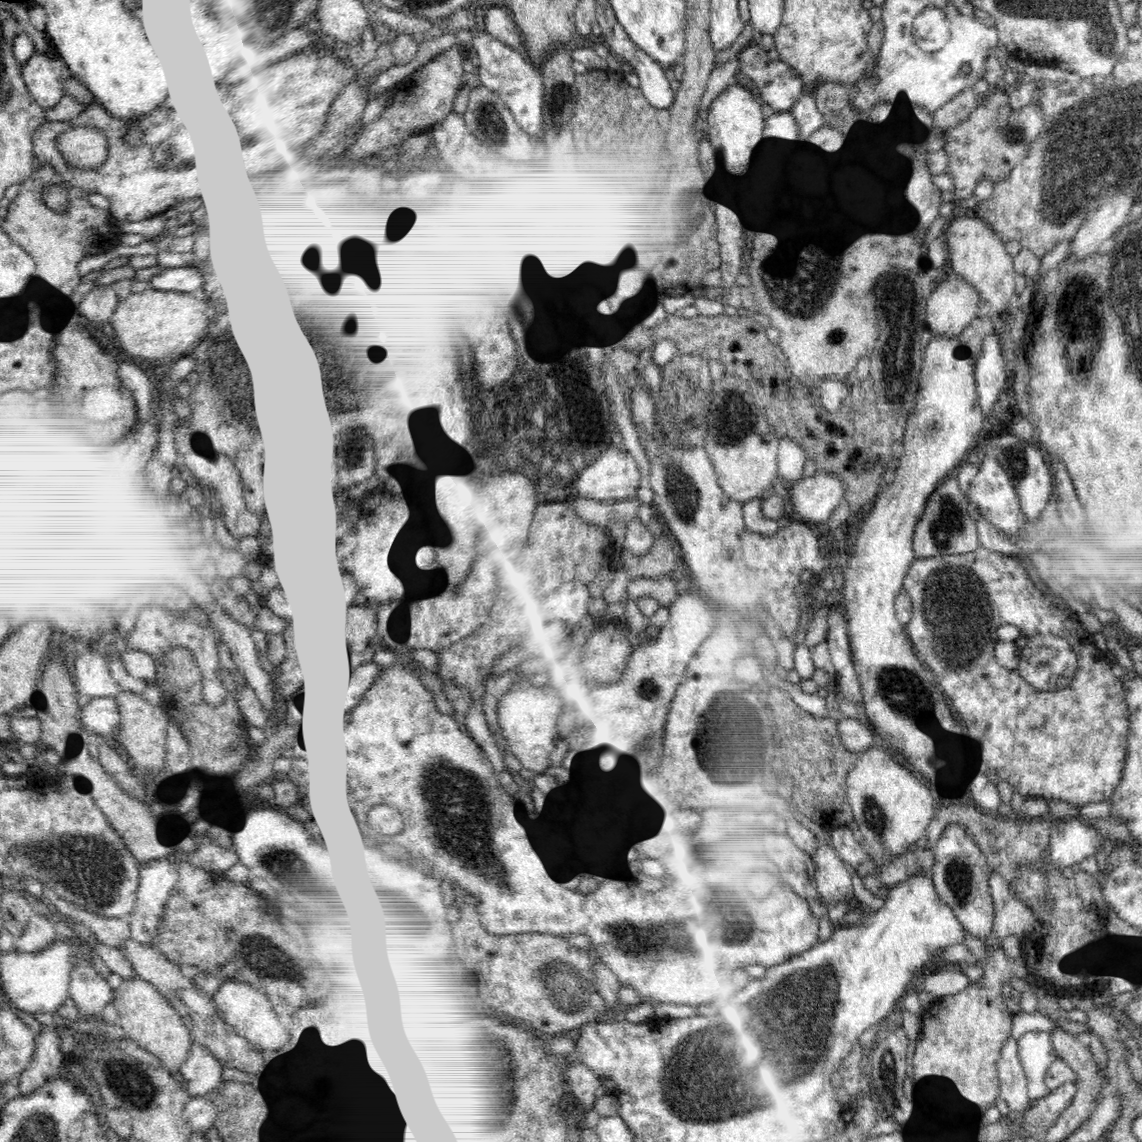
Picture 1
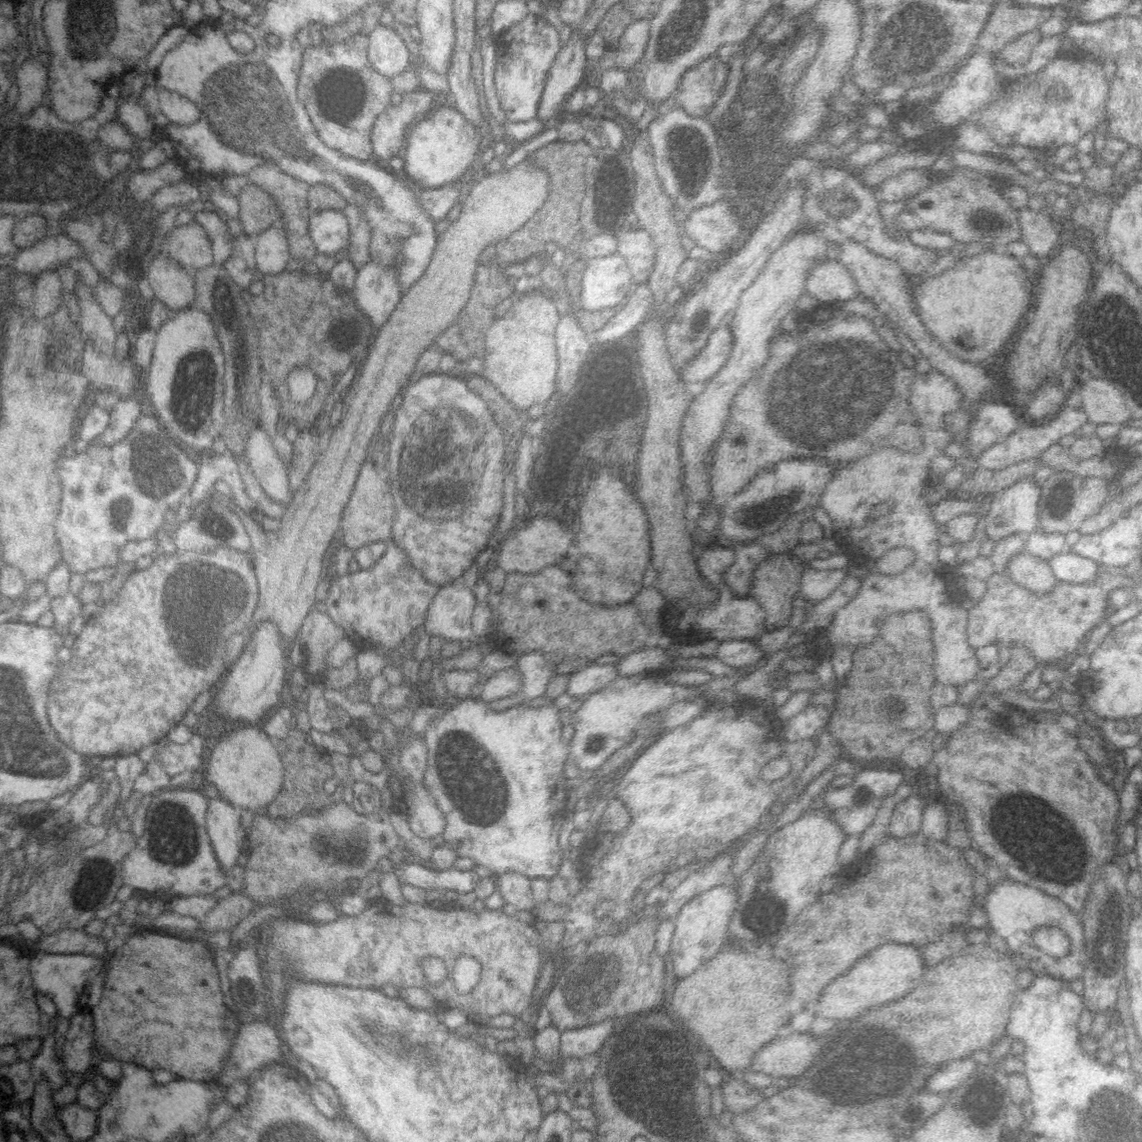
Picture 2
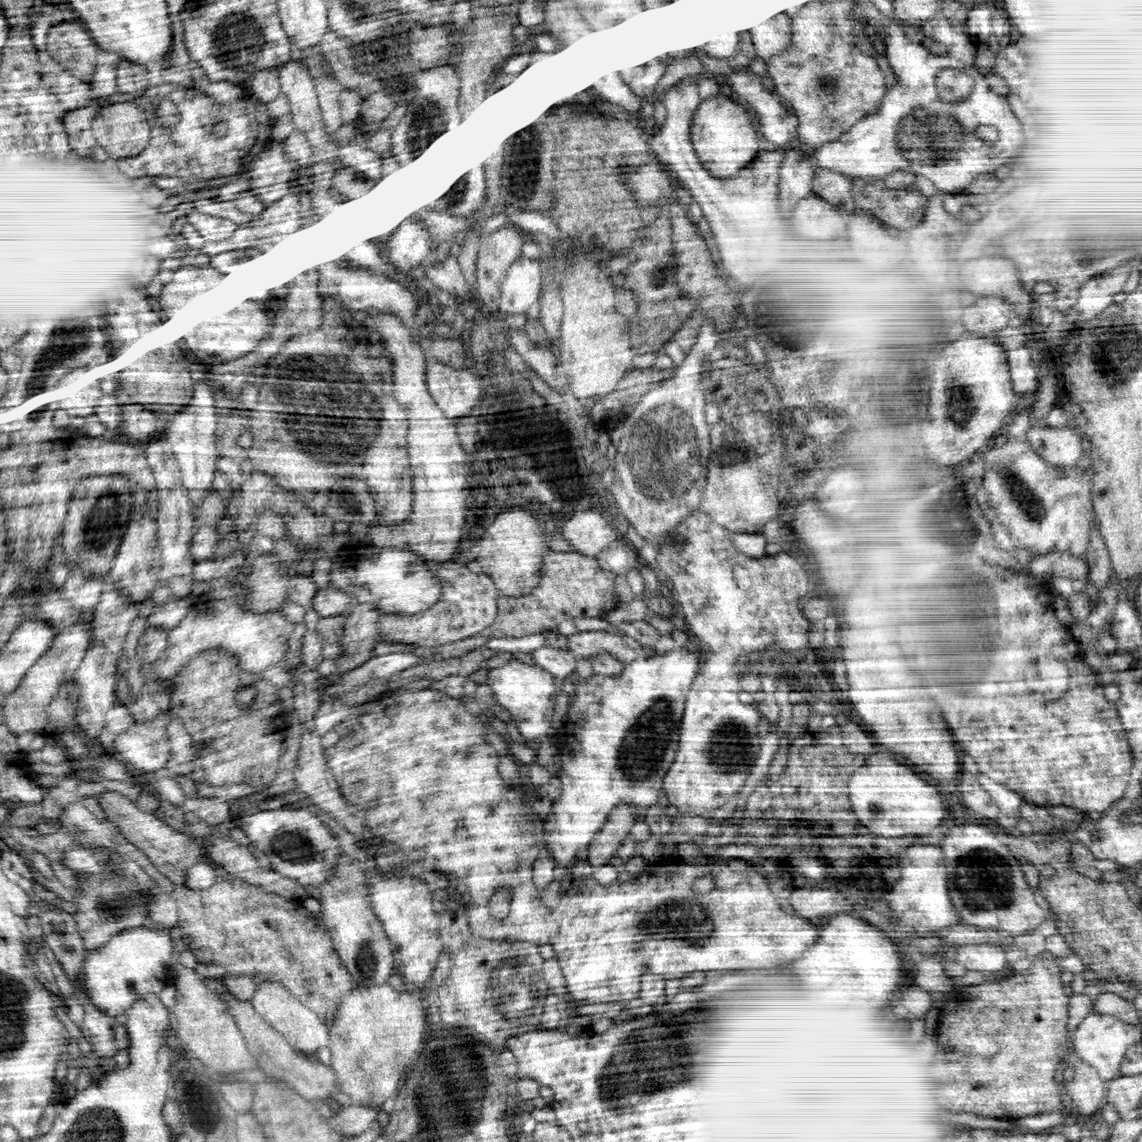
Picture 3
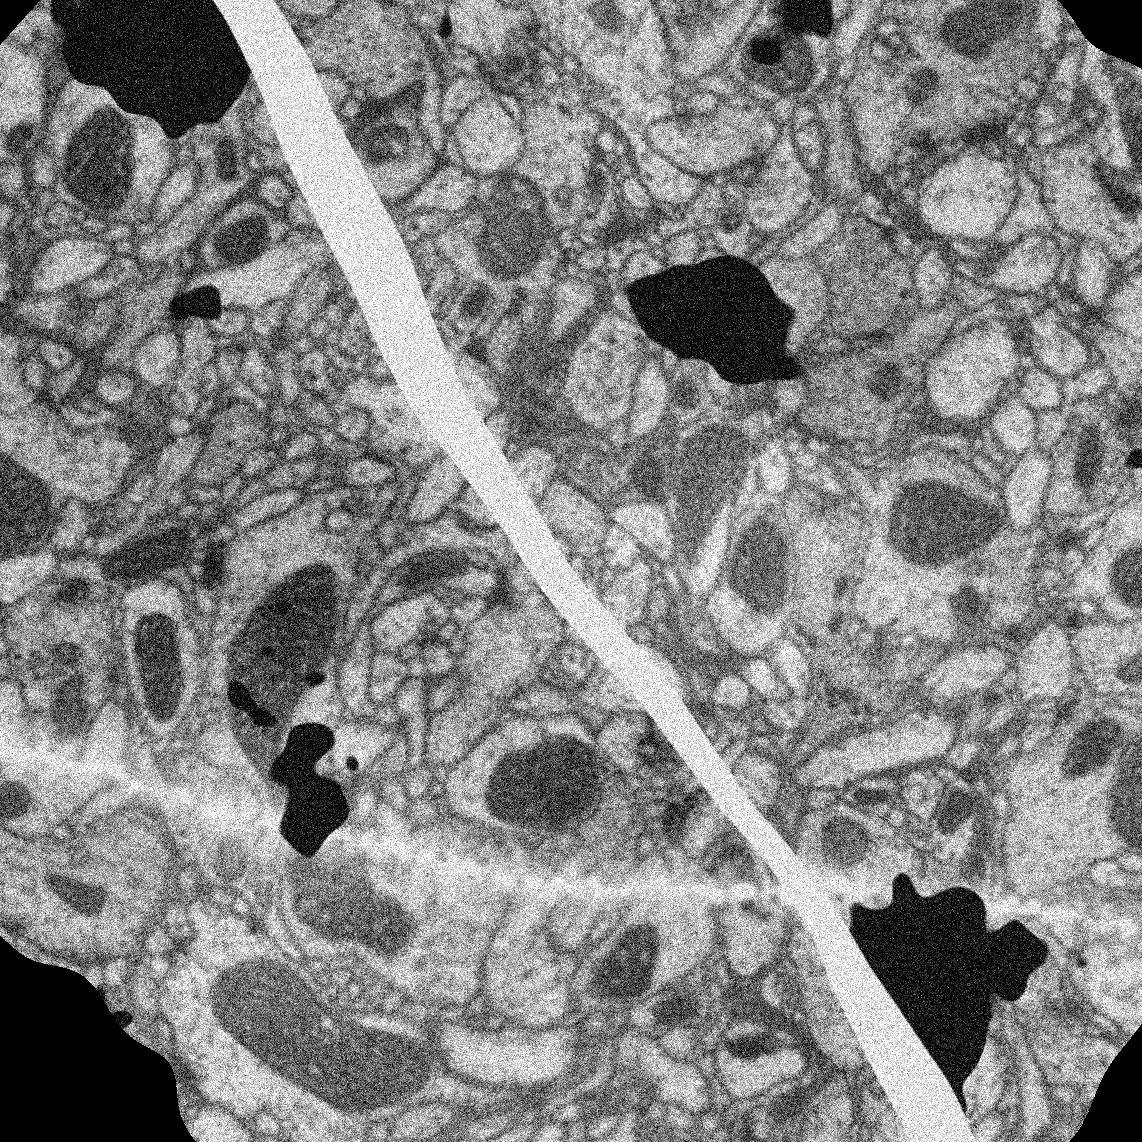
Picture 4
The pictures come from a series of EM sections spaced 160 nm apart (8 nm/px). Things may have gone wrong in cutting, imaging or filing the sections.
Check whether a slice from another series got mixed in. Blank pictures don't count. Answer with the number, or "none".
none

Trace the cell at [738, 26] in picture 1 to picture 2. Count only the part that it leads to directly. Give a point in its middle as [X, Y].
[434, 6]

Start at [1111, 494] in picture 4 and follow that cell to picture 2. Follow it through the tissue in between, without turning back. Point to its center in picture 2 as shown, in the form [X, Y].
[257, 208]

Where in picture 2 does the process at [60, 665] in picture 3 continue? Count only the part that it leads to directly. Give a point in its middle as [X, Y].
[1031, 573]

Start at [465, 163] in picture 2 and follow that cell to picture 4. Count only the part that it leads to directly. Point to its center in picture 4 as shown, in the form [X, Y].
[966, 375]

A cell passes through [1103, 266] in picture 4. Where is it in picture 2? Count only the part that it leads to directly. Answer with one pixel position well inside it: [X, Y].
[387, 53]

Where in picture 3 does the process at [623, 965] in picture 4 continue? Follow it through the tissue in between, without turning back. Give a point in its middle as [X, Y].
[888, 799]

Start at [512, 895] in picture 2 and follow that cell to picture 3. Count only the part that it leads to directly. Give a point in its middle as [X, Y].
[602, 851]

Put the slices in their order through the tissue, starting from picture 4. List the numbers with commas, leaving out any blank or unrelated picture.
4, 1, 3, 2

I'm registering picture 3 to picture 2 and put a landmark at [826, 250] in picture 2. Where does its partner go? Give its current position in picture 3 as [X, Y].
[333, 274]

